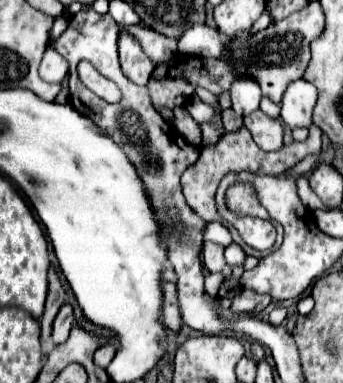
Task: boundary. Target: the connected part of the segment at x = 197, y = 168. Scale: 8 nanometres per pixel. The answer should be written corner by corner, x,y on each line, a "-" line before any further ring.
312,125
310,135
304,143
294,141
292,145
284,145
278,151
266,153
266,151
258,149
258,145
252,141
248,129
240,129
238,133
226,133
226,135
222,135
222,139
214,147
202,147
198,161
182,173
184,197
186,197
188,205
196,213
200,213
200,217
204,217
204,221
208,221
208,223
210,221
222,221
222,217
216,209
214,197
216,197
216,189
218,189
224,175
228,175
232,171
244,171
244,167
248,167
248,171
260,171
260,175
280,175
284,169
294,167
306,155
318,155
320,153
320,137
322,137
320,129
316,129
316,125

